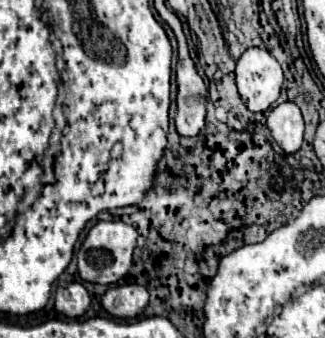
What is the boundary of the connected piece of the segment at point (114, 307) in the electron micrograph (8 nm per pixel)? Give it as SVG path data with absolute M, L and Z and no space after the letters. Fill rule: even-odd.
M120 285L112 287L102 297L102 307L120 319L132 319L148 305L148 291L142 285Z

